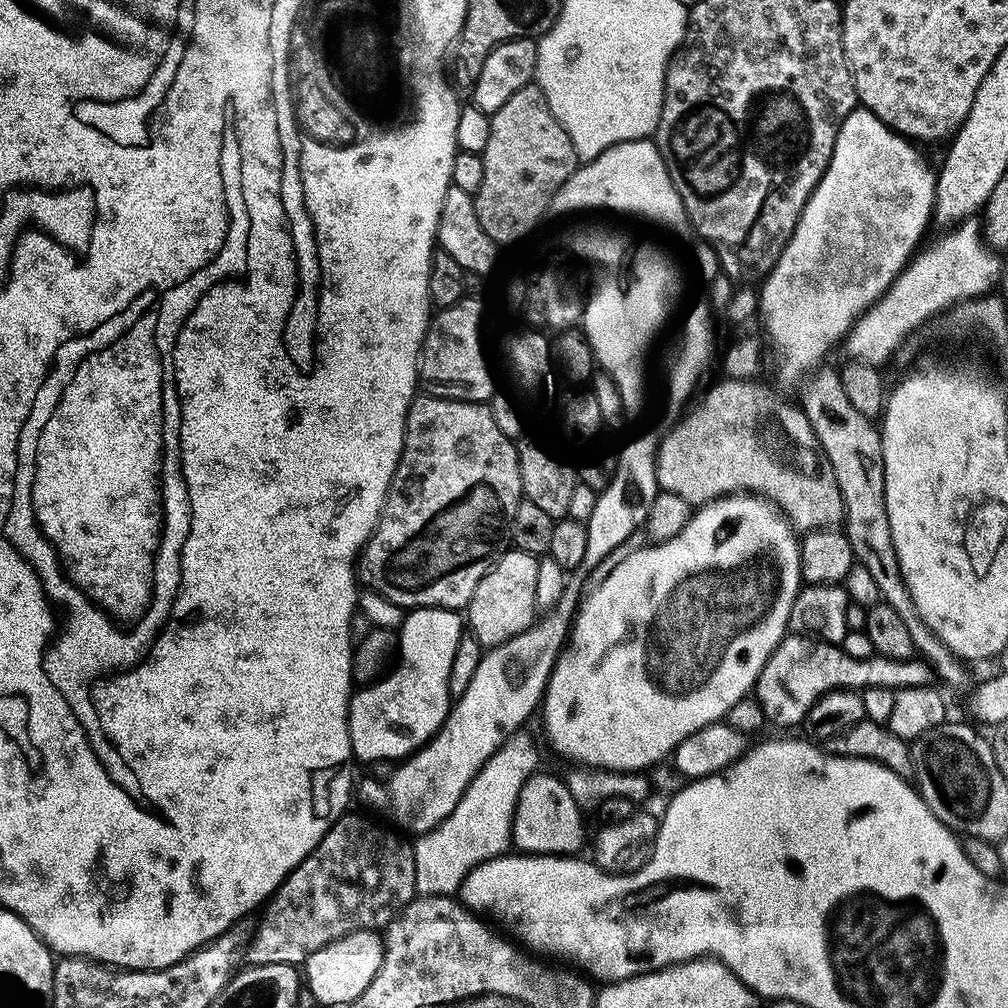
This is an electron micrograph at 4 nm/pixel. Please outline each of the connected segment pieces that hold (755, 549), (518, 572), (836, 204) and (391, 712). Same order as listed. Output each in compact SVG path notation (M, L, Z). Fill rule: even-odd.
M737 494L720 496L708 504L697 507L692 513L686 530L670 542L652 544L639 548L630 558L618 562L614 570L601 584L595 585L583 597L568 642L560 657L556 659L554 670L548 679L542 701L544 712L544 732L552 743L552 748L560 756L574 761L577 765L588 768L609 769L613 772L637 772L651 769L667 761L675 753L676 747L690 734L702 730L707 724L723 721L728 715L730 706L755 689L756 679L766 666L766 658L778 647L789 631L790 610L794 610L796 595L800 593L800 540L792 527L791 520L782 511L780 505L755 494Z
M505 550L496 563L478 582L474 590L474 598L470 598L466 609L466 624L471 635L485 649L495 644L506 642L518 634L522 634L529 626L536 623L538 609L535 602L537 575L540 561L529 552Z
M857 106L853 108L852 113L842 122L842 126L836 135L836 145L832 151L832 157L823 178L820 179L818 186L808 199L808 205L804 207L804 213L800 216L800 221L796 223L796 229L792 231L792 237L789 238L788 245L782 250L778 262L773 266L771 272L764 277L758 288L760 298L759 315L764 316L764 328L768 331L768 336L772 339L777 354L780 355L780 380L782 383L797 383L796 385L799 385L805 374L811 373L817 366L823 365L825 363L824 355L835 344L837 347L843 341L862 313L867 308L871 308L887 292L889 286L896 281L896 277L908 267L909 260L917 255L918 249L921 247L921 245L919 246L920 239L923 238L928 224L933 223L937 173L934 168L931 168L924 161L923 154L916 148L919 147L907 136L899 136L893 128L886 127L866 107Z
M413 608L405 615L404 624L398 631L400 661L396 669L357 687L348 701L348 733L357 761L365 760L368 764L375 760L400 762L424 747L436 735L450 711L448 683L450 666L454 666L454 650L458 650L462 635L460 624L462 628L461 613L451 608Z

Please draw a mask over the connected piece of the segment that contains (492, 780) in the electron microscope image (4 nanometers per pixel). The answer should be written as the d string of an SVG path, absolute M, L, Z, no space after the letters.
M528 730L510 734L506 742L474 774L458 806L438 825L415 841L416 891L421 896L452 896L479 864L505 855L512 844L512 815L522 786L537 771L540 756Z

